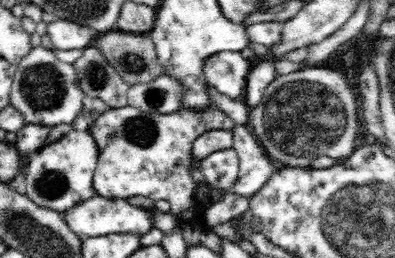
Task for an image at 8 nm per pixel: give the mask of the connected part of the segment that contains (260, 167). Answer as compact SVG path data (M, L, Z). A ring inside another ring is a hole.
M236 124L232 133L234 133L233 149L238 153L240 161L238 180L232 186L232 191L252 196L270 180L270 176L278 172L281 165L266 154L250 126Z

